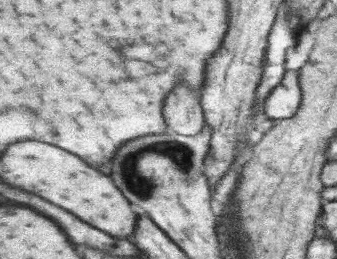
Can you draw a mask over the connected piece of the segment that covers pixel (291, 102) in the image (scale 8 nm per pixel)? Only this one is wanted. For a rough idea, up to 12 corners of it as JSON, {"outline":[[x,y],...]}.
{"outline":[[284,71],[265,103],[275,121],[297,113],[302,100],[296,71]]}

